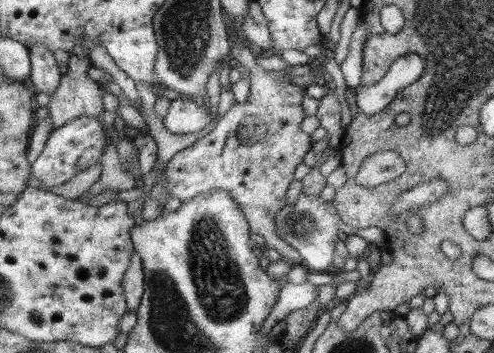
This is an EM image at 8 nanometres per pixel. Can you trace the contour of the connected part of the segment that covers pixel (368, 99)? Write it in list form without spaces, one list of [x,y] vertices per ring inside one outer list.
[[[415,53],[401,55],[388,66],[386,74],[374,85],[358,85],[358,91],[355,92],[358,111],[366,115],[380,112],[401,89],[420,77],[424,64],[422,57]]]

